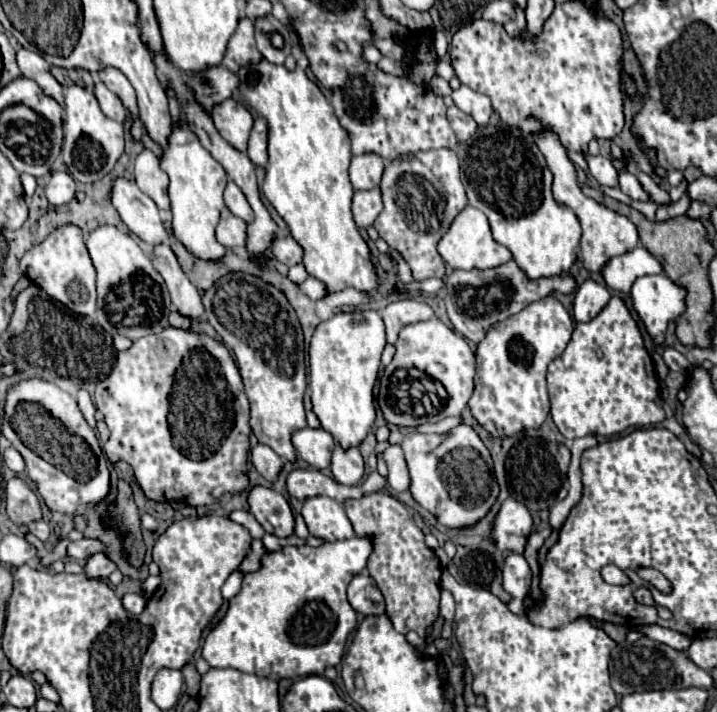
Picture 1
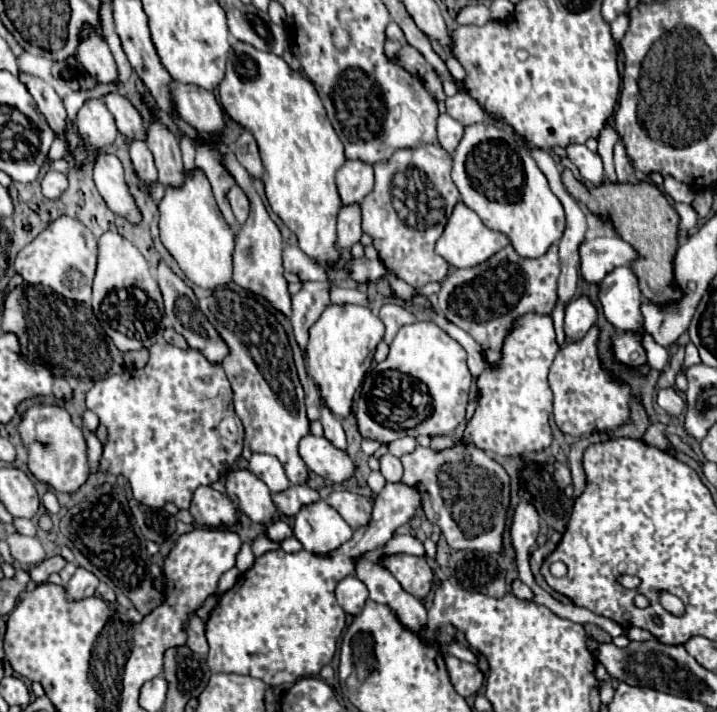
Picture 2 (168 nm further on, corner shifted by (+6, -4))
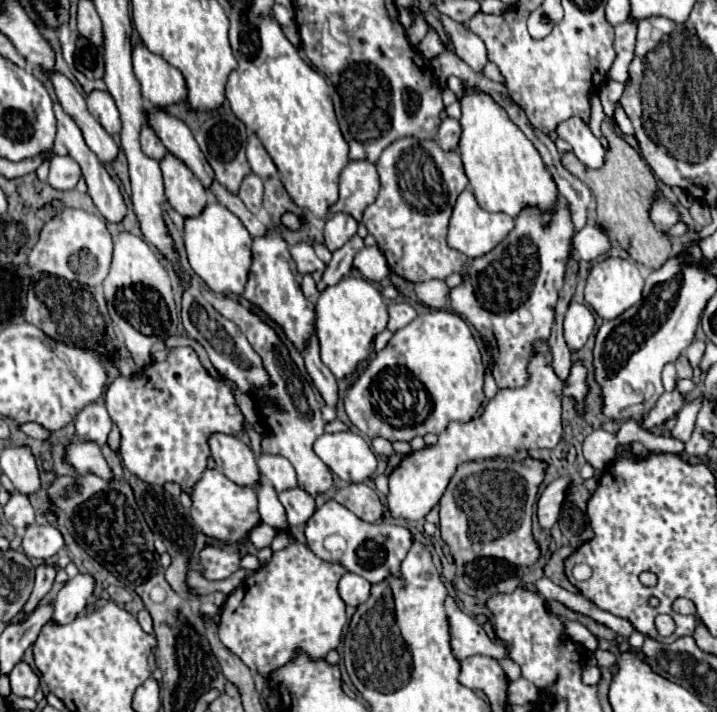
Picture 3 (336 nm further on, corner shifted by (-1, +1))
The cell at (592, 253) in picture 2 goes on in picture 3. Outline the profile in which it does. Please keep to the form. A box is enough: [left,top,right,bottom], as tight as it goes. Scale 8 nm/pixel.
[572,224,610,260]

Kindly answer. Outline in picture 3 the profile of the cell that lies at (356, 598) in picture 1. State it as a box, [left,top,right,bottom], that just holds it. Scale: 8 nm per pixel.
[338,572,370,606]

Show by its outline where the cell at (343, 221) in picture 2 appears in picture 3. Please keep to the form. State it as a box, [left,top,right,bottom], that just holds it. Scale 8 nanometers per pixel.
[324,214,358,252]

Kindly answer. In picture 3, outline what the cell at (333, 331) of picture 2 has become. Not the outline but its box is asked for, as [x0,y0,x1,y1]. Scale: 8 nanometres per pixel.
[316,276,388,378]

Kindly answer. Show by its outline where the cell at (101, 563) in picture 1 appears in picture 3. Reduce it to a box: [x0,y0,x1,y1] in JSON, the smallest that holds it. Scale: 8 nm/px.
[52,574,94,624]

